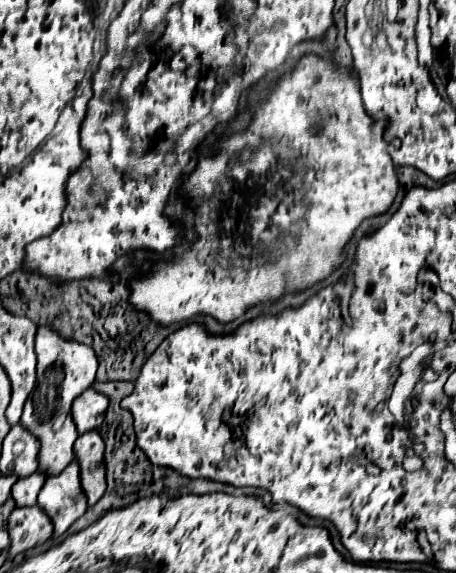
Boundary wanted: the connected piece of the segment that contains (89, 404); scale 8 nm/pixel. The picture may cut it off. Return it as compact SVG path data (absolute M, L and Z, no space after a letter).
M86 389L72 405L72 417L78 433L86 433L88 429L98 429L104 421L104 413L108 407L108 397L96 389Z

